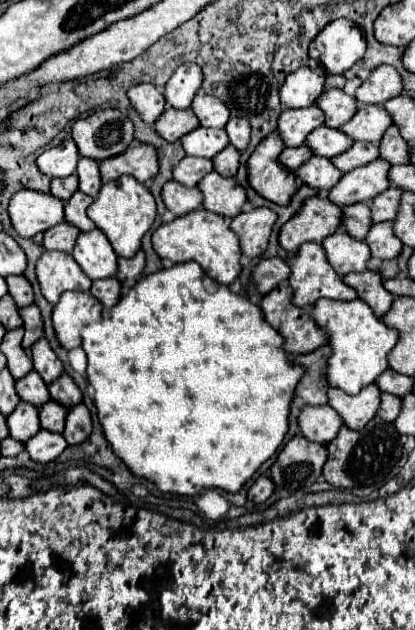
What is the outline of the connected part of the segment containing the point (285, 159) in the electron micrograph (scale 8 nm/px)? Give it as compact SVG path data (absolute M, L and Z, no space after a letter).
M302 145L302 147L294 147L294 149L284 149L282 153L280 153L280 163L286 167L286 169L298 169L304 161L308 161L312 157L312 153L310 153L310 149L306 149L306 145Z

